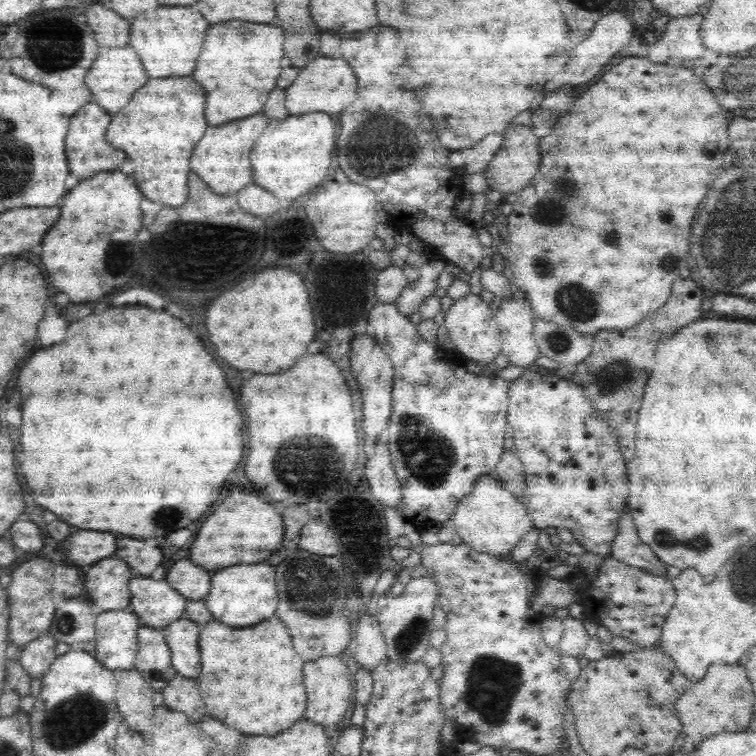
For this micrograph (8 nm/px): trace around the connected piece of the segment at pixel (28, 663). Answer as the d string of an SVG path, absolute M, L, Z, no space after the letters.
M40 636L22 646L16 658L30 677L40 679L56 660L56 644L57 641L52 636Z

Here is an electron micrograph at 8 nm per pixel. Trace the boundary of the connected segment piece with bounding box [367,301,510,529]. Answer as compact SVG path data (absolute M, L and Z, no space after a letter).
M379 301L370 312L367 326L372 337L391 358L395 368L392 390L394 412L384 436L388 436L394 473L404 495L398 510L404 513L406 521L414 527L432 529L436 522L452 518L461 498L472 490L477 478L492 474L500 460L508 426L510 382L499 376L475 375L466 368L460 368L458 364L448 364L451 353L422 339L417 326L408 319L408 315L398 311L395 303Z

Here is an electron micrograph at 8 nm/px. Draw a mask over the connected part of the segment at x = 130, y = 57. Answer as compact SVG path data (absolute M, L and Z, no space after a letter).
M129 44L121 47L100 46L98 56L85 76L85 85L91 91L93 100L110 114L122 111L138 88L142 88L146 82L148 74L140 62L140 56Z

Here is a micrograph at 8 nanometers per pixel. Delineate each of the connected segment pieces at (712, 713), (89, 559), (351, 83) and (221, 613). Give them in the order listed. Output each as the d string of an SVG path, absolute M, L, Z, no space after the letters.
M715 663L708 666L706 676L693 683L676 702L676 715L681 720L682 732L688 745L698 748L708 736L720 732L748 730L754 715L755 694L744 665Z
M80 530L64 542L64 552L72 562L90 566L116 552L116 536L96 530Z
M324 55L311 60L302 69L302 74L294 84L286 88L286 108L290 115L304 115L316 112L342 112L348 104L356 100L356 76L352 68L342 58L324 58Z
M244 564L244 566L230 566L216 572L212 576L212 588L203 599L208 610L216 621L228 626L250 627L262 620L274 616L278 606L278 592L276 592L276 568L270 564Z

